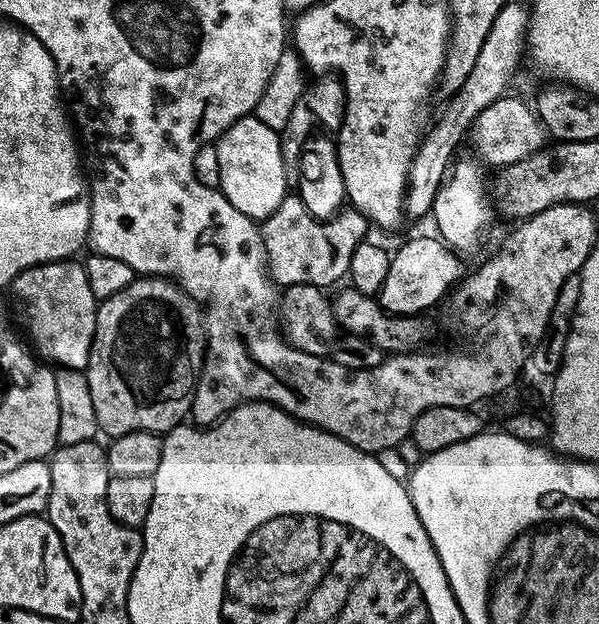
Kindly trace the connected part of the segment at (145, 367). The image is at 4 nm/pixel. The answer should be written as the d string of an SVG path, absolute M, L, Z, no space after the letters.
M141 276L123 292L104 299L97 307L97 331L93 337L87 377L91 388L91 404L95 404L98 431L110 439L127 432L146 430L168 435L182 425L181 418L190 413L193 390L205 360L205 319L203 310L180 285L161 276Z

